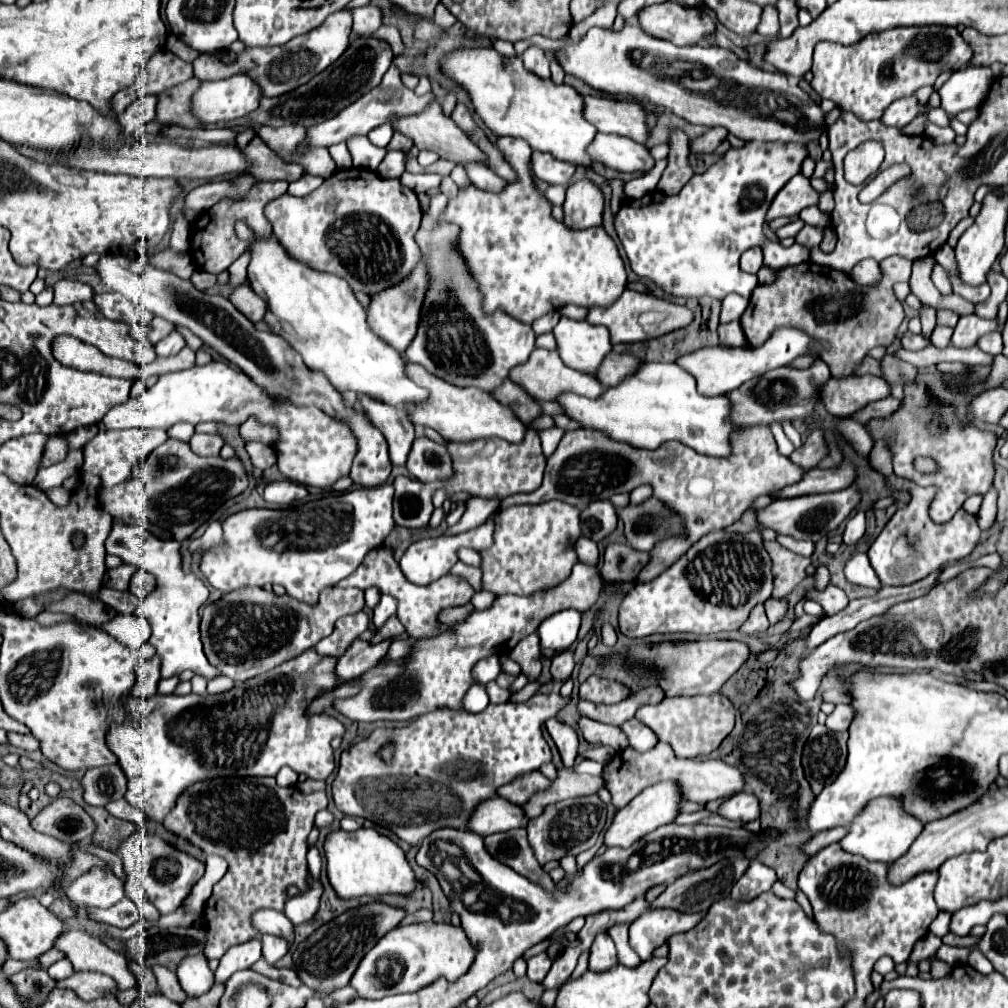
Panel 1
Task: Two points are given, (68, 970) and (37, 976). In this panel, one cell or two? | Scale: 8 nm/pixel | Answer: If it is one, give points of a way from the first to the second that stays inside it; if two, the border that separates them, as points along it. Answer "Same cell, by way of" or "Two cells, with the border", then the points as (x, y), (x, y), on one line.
Two cells, with the border (58, 981), (49, 976), (48, 969), (49, 966), (51, 966), (51, 964), (54, 964), (55, 962), (62, 960), (64, 957)

